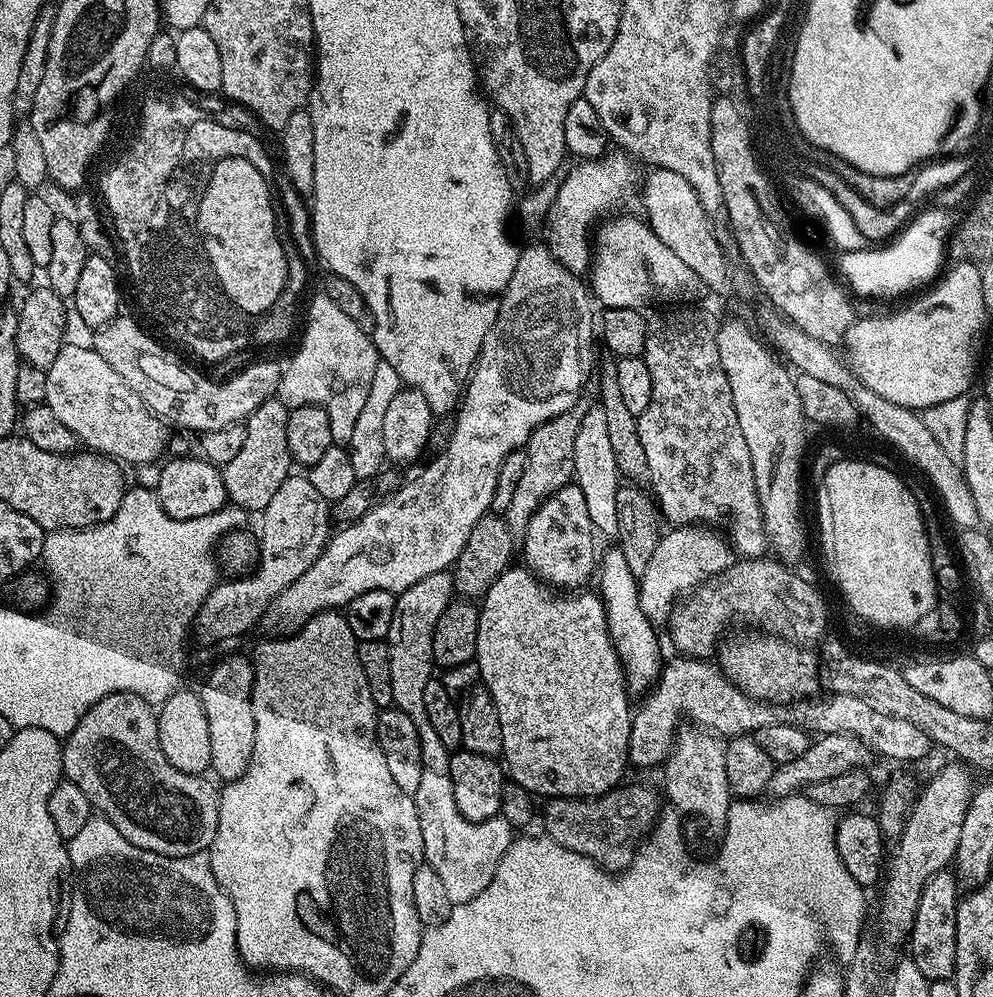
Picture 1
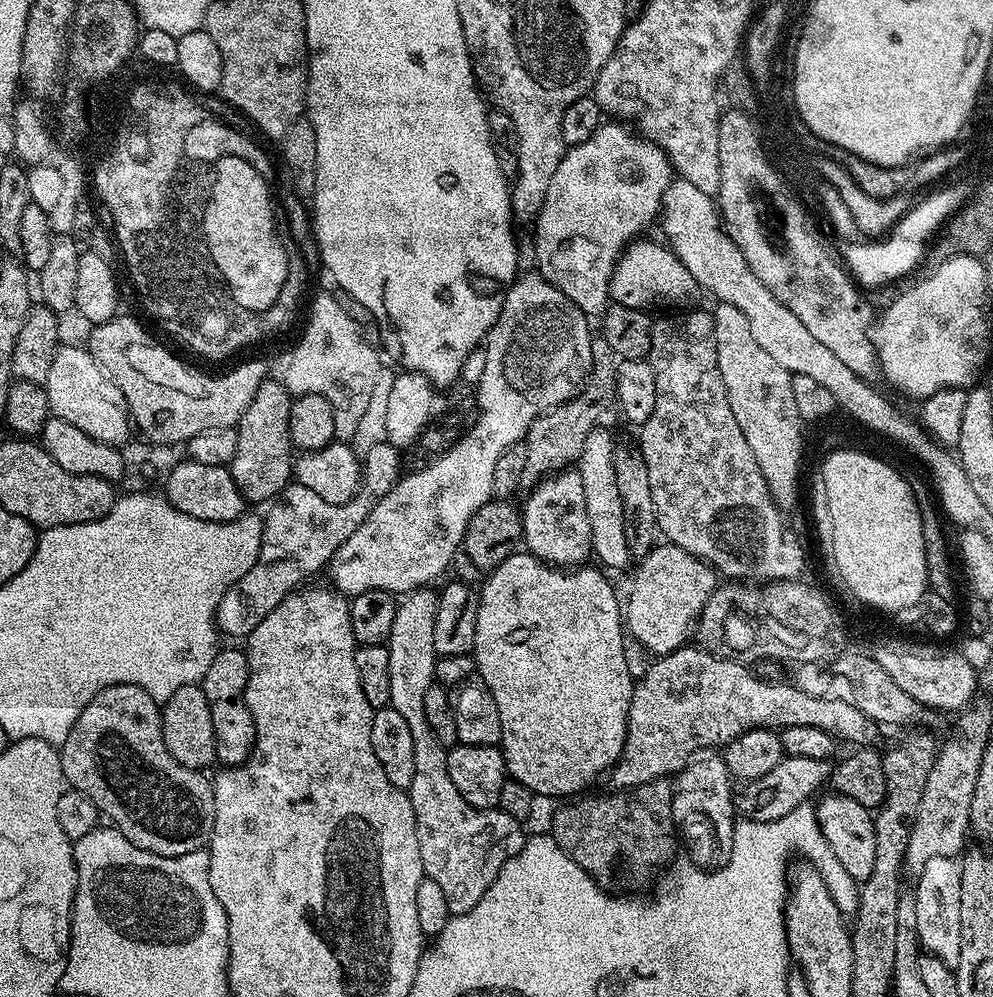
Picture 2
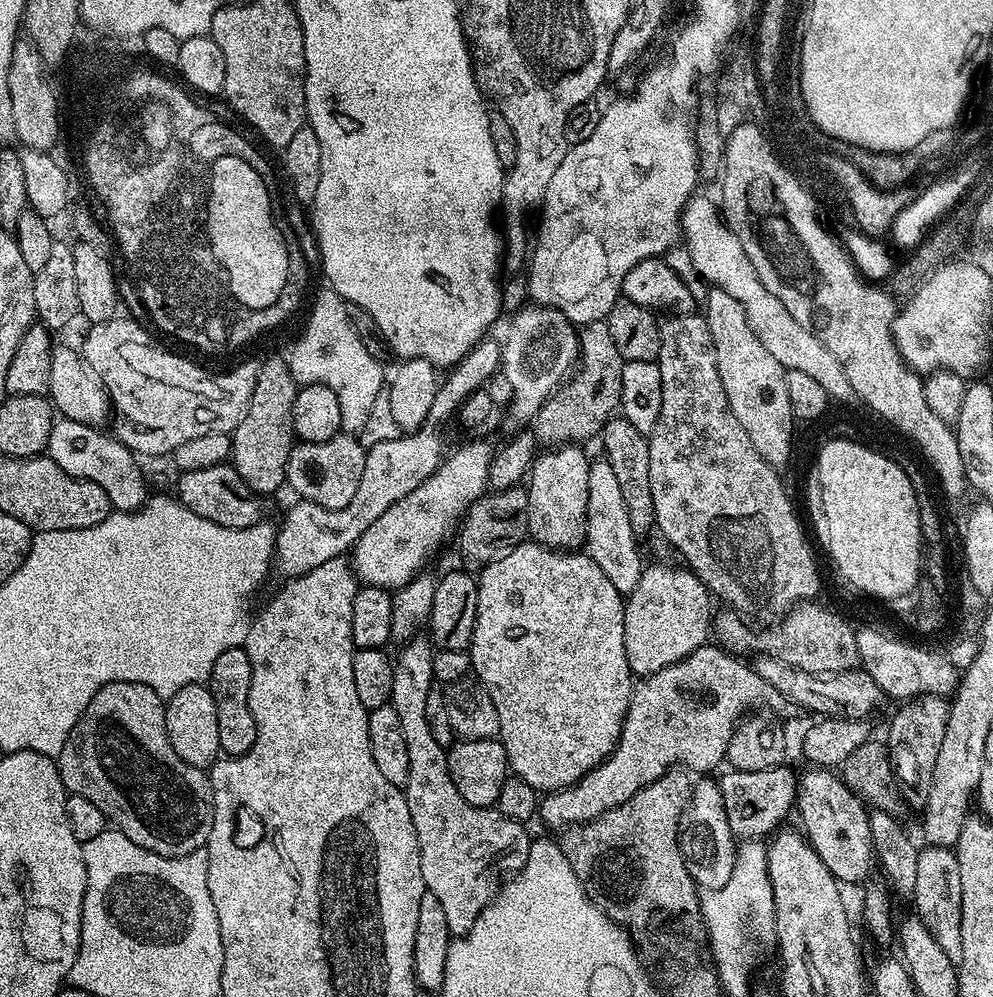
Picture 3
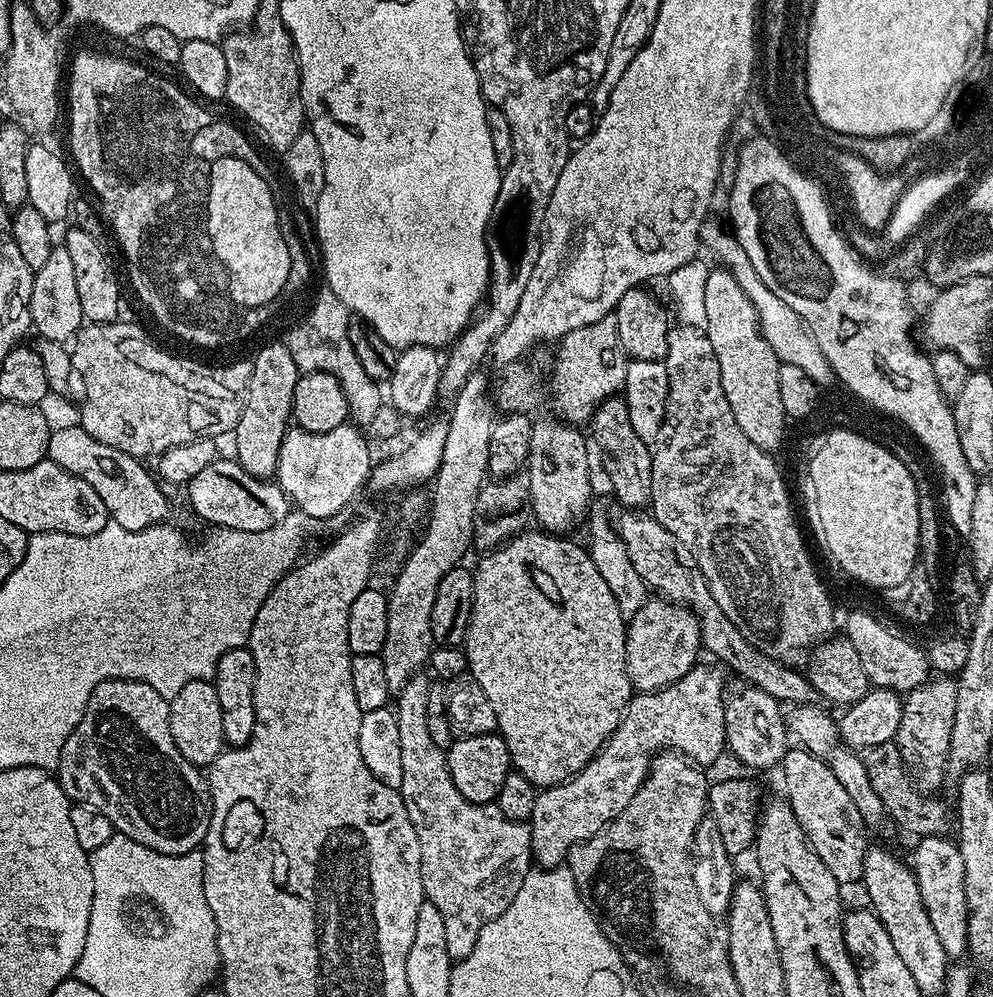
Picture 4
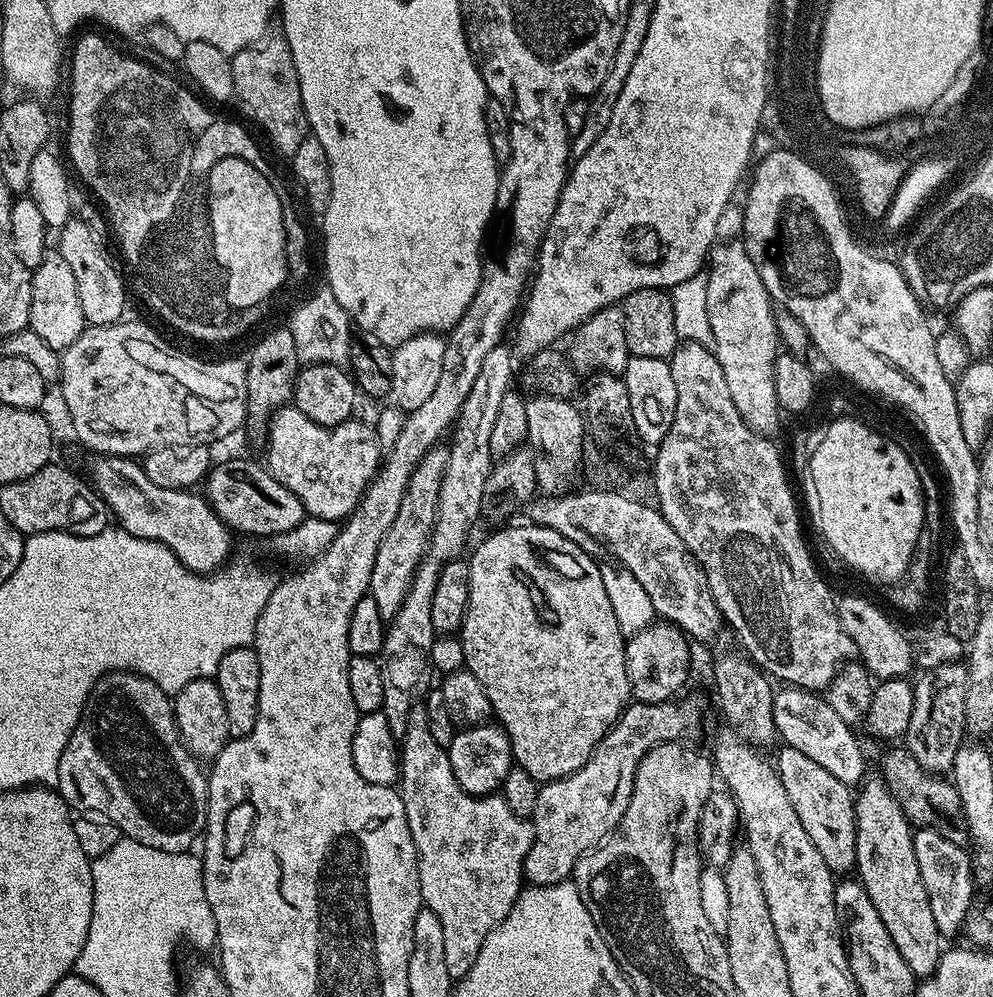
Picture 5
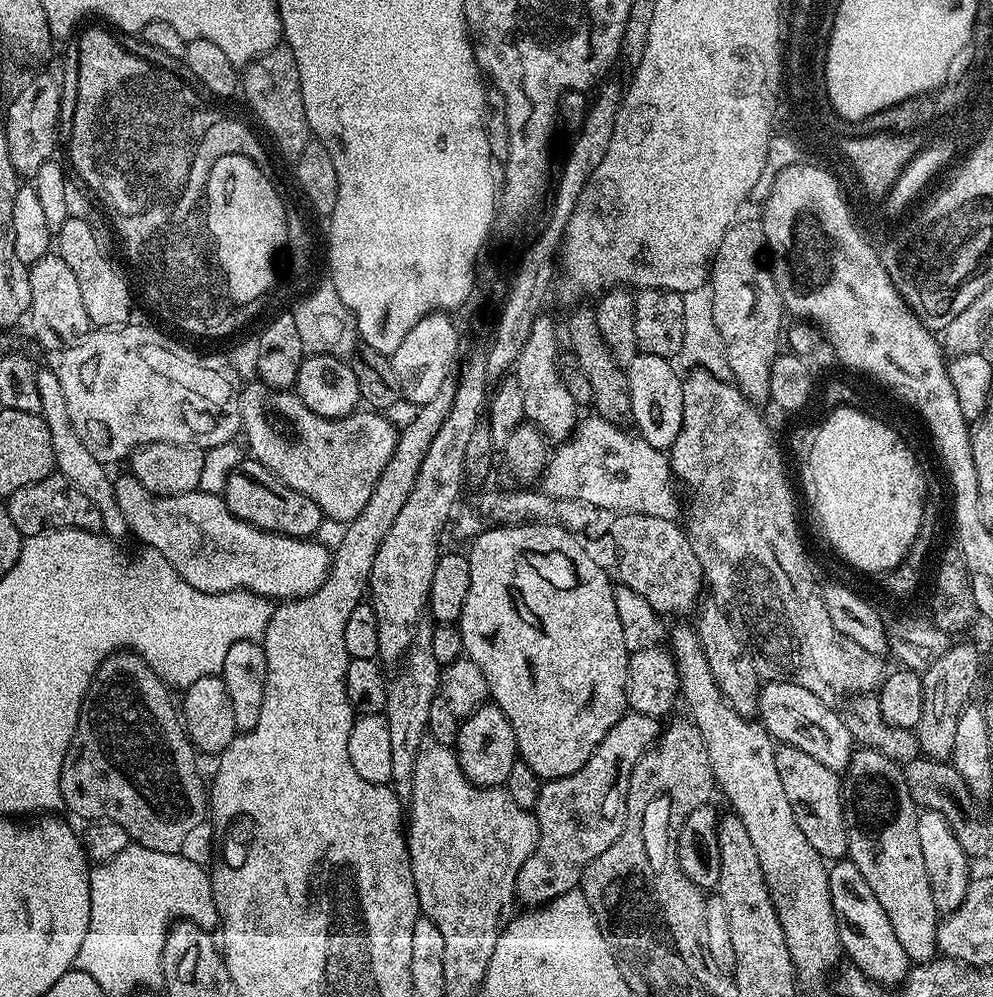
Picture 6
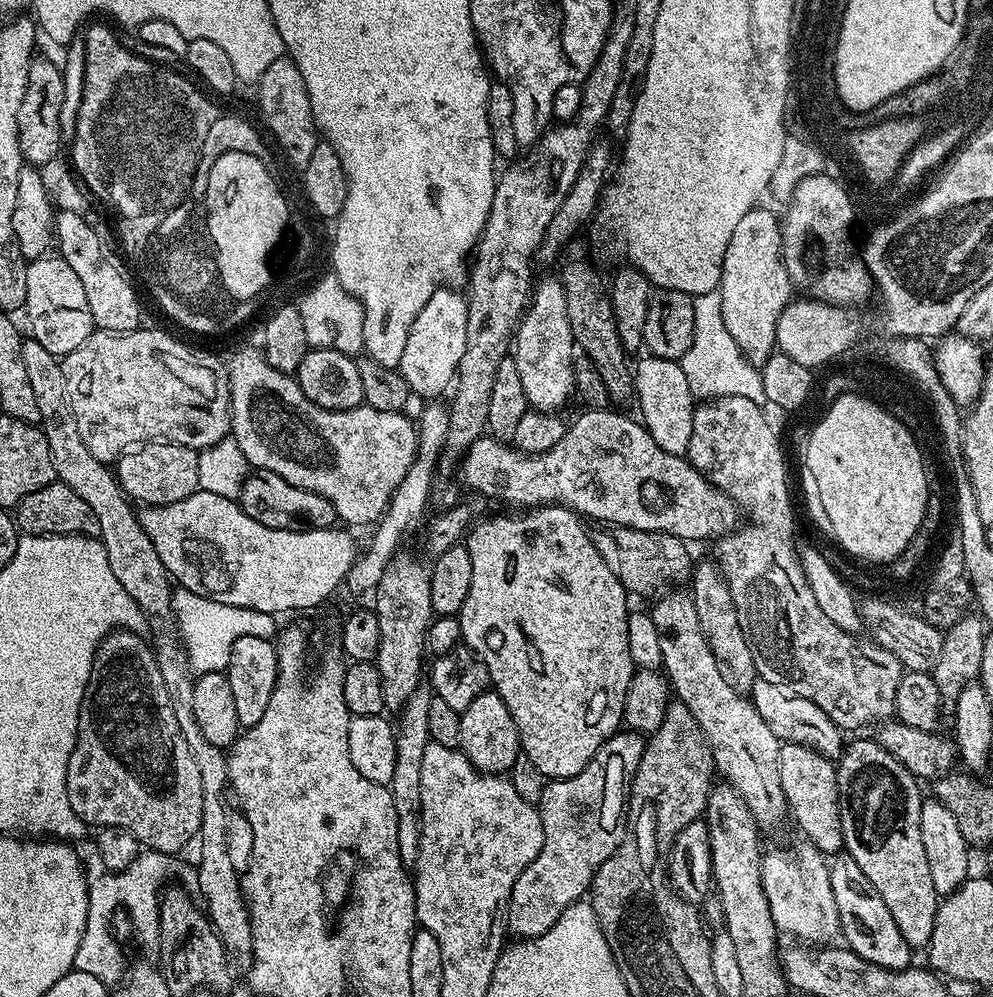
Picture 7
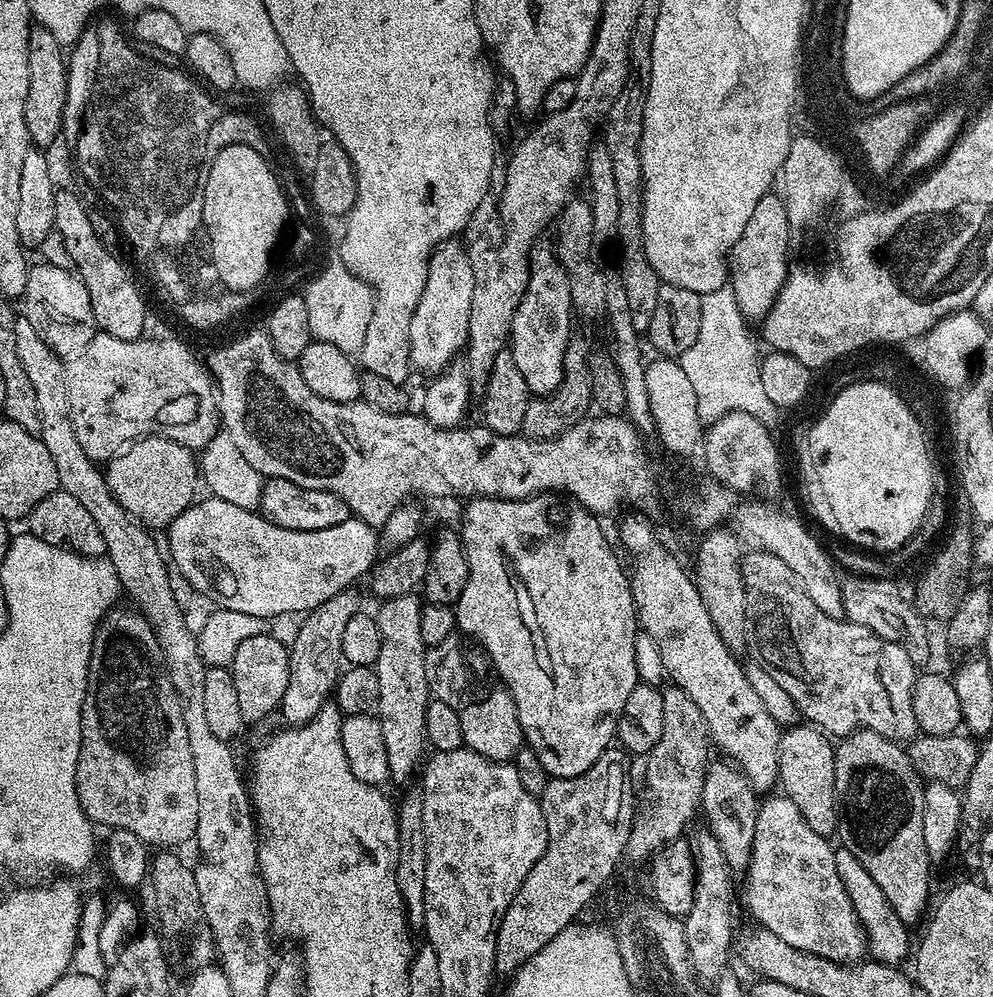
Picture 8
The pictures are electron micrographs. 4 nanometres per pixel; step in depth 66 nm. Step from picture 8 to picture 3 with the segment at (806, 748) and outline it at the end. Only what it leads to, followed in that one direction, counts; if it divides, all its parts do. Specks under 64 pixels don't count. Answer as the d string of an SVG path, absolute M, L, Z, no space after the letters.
M819 766L807 770L809 772L805 776L801 775L796 785L794 805L795 811L800 811L800 820L804 823L803 835L837 882L844 886L863 885L869 879L868 871L872 864L874 868L869 809L859 796L845 786L835 771Z

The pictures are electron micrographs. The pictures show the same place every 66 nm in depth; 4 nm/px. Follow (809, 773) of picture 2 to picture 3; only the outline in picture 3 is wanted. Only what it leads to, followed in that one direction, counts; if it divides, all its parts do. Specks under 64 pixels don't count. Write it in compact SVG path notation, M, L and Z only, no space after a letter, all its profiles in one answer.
M788 766L770 770L728 770L724 777L719 777L718 783L722 806L726 806L726 822L730 822L732 835L741 841L764 838L775 833L796 803L798 776Z

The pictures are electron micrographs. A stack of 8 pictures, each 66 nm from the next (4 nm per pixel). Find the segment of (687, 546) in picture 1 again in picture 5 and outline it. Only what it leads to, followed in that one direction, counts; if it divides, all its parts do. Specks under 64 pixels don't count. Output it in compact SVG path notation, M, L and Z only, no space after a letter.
M653 622L641 632L627 637L624 646L630 696L638 704L661 704L672 700L688 680L689 637L682 629L667 622Z

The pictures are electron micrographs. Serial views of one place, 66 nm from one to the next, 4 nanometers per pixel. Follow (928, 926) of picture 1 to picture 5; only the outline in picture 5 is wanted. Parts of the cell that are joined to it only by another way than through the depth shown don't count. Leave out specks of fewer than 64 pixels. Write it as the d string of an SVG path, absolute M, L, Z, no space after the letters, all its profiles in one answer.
M916 828L912 834L914 858L918 858L918 870L922 870L922 886L930 898L930 911L938 925L941 937L960 936L968 913L974 907L972 901L972 876L974 865L964 848L954 846L950 838L942 835L937 828Z

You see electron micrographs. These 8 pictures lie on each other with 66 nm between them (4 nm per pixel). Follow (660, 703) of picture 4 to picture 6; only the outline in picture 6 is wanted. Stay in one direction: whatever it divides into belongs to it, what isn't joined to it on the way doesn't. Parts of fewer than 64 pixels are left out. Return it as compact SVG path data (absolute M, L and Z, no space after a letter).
M629 711L608 731L606 738L602 738L602 742L594 749L591 758L586 762L586 766L582 766L577 772L569 776L563 776L557 780L546 780L541 783L538 802L534 809L536 825L538 826L538 842L536 843L534 854L530 858L526 858L526 862L522 862L522 870L518 870L518 878L516 879L516 894L521 905L524 903L524 906L543 906L552 900L557 900L559 896L565 896L566 893L573 891L584 878L584 867L594 858L598 858L598 854L606 851L620 837L624 829L624 813L628 810L628 783L630 782L630 774L634 770L634 766L642 758L642 754L655 744L661 731L662 724L657 717L643 716L637 712Z

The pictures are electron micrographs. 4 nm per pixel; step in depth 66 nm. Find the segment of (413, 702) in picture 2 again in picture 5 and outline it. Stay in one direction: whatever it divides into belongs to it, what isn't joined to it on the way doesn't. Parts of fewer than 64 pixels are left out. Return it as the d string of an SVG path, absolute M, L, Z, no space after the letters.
M417 706L410 714L408 728L404 731L398 746L400 750L398 791L402 802L406 806L406 822L410 822L410 834L414 838L414 846L418 854L420 899L423 907L434 910L434 914L438 914L438 922L442 922L442 935L446 942L446 970L450 970L453 981L458 981L461 980L463 976L468 975L470 966L474 966L474 962L478 958L478 950L482 950L482 942L486 942L488 935L504 921L506 914L510 914L514 902L520 897L522 885L525 883L524 859L529 850L532 849L532 825L525 817L514 814L514 810L510 810L510 806L506 806L503 796L499 794L472 796L466 790L462 790L462 786L458 786L458 778L454 778L454 770L450 770L448 750L442 746L438 746L438 742L434 742L434 734L430 734L428 715L423 706Z

